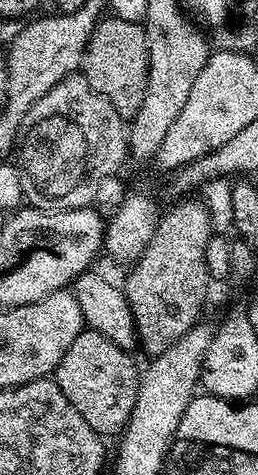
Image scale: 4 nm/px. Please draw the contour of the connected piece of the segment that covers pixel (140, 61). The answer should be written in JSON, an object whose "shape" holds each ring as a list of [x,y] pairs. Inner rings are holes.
{"shape":[[[115,16],[101,17],[96,31],[90,36],[88,47],[84,49],[82,73],[90,88],[102,95],[120,113],[121,118],[135,118],[146,96],[148,83],[148,49],[143,25]]]}

